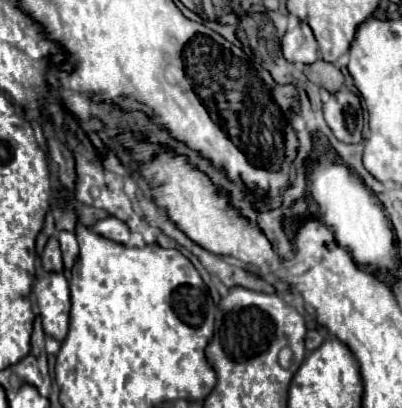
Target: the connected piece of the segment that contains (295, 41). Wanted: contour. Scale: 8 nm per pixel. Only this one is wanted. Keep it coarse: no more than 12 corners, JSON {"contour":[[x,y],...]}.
{"contour":[[303,22],[283,36],[285,60],[305,66],[317,60],[317,40]]}

